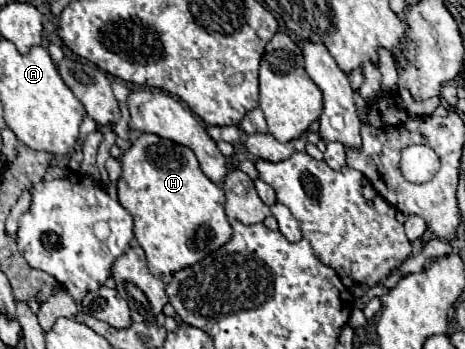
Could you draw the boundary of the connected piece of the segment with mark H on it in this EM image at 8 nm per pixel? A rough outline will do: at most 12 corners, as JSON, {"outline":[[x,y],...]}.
{"outline":[[141,134],[119,202],[151,274],[231,238],[225,194],[187,146]]}

